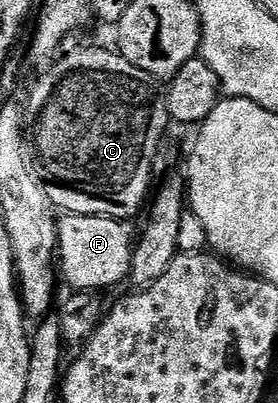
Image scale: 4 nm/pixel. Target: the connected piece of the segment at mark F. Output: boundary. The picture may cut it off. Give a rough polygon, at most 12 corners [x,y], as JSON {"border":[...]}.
{"border":[[63,215],[58,262],[73,291],[127,281],[134,238],[108,216]]}

